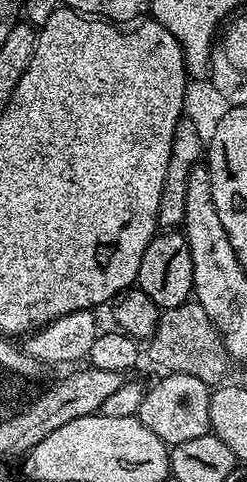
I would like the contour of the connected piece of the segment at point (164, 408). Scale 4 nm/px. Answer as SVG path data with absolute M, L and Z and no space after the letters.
M185 373L164 374L164 379L148 386L143 393L143 400L138 413L145 429L157 433L161 441L174 445L181 441L194 441L197 437L205 437L211 429L209 421L209 401L212 388L203 380Z

